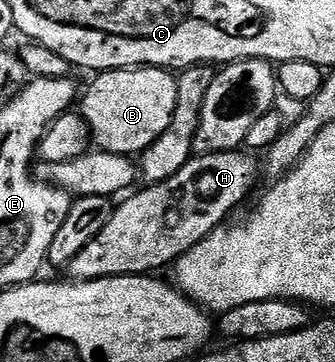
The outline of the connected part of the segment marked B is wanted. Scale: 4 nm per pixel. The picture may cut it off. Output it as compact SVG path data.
M137 66L127 70L105 70L93 78L96 79L85 94L83 91L81 106L78 106L92 133L93 143L111 154L143 154L162 132L166 132L170 116L174 116L174 104L178 100L177 75L158 66Z

